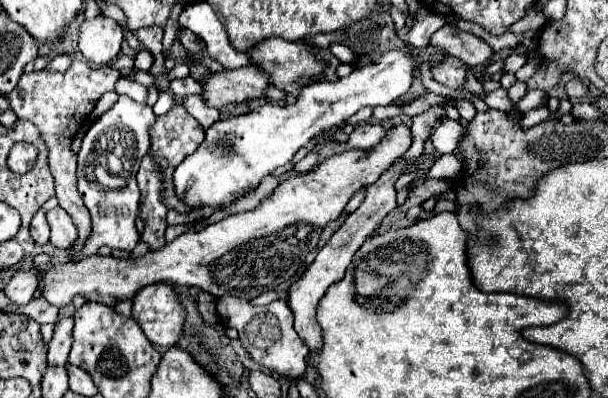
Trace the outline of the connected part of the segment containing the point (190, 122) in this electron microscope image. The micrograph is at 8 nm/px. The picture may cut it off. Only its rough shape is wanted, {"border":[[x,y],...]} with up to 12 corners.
{"border":[[176,105],[156,117],[150,153],[162,165],[164,205],[186,213],[174,195],[174,167],[204,139],[204,127]]}

